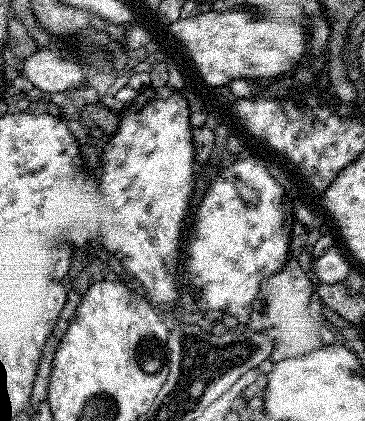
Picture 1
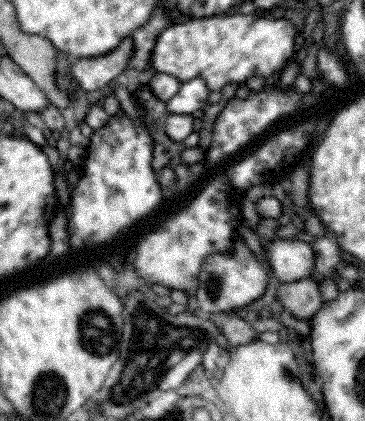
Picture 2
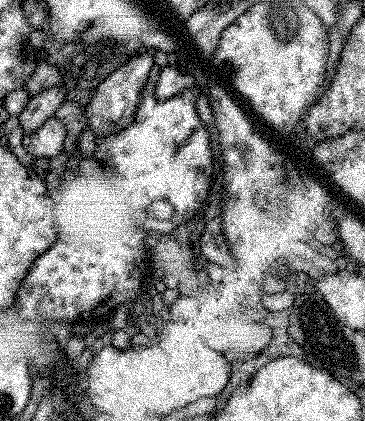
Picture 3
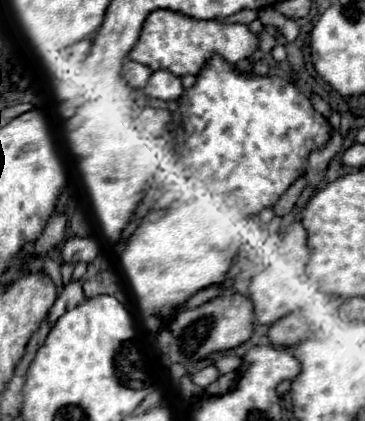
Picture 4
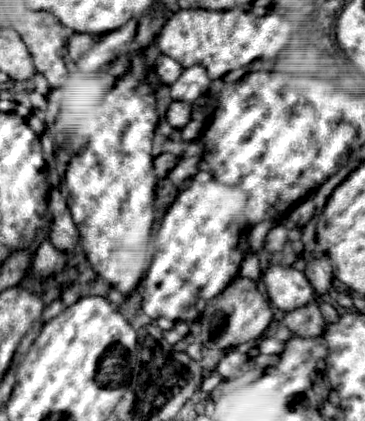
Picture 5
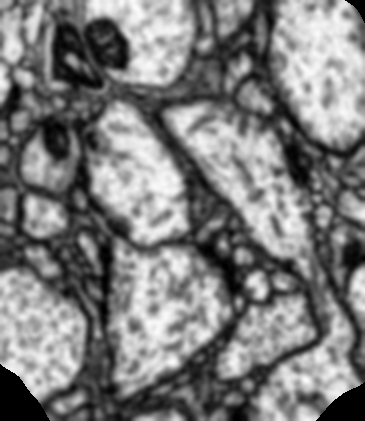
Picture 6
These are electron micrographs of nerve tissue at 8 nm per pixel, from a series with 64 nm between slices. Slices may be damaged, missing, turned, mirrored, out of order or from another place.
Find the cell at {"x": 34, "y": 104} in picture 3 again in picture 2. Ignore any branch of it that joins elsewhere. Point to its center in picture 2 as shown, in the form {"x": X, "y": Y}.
{"x": 328, "y": 250}

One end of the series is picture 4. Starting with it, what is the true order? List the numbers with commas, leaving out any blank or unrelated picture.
4, 6, 5, 2, 1, 3

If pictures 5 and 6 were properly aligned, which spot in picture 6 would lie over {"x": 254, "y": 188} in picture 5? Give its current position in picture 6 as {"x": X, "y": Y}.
{"x": 139, "y": 259}

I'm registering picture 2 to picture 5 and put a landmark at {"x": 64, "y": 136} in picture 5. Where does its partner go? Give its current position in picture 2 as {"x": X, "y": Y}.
{"x": 75, "y": 159}

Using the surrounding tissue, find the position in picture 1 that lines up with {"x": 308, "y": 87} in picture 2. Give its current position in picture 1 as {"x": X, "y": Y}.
{"x": 312, "y": 93}

